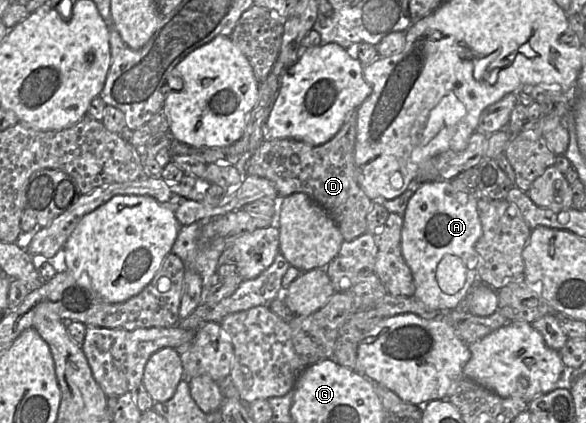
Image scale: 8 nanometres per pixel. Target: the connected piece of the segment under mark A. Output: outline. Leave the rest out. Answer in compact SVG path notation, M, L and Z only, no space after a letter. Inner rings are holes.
M455 177L447 181L427 181L416 185L403 216L401 231L401 251L413 276L414 297L435 311L451 311L460 307L462 300L478 281L476 244L481 235L476 197L462 180ZM445 255L459 257L466 268L465 284L453 295L444 293L436 279L438 263Z

